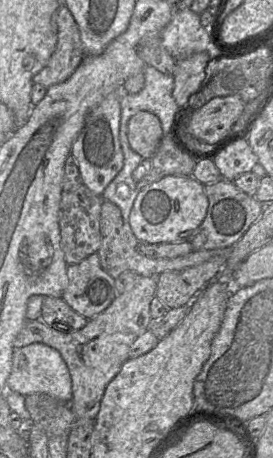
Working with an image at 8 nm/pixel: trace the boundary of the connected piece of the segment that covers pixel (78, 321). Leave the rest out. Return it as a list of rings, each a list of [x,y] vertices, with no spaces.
[[[45,296],[41,308],[41,320],[48,326],[73,332],[83,328],[88,319],[75,312],[62,298]]]

